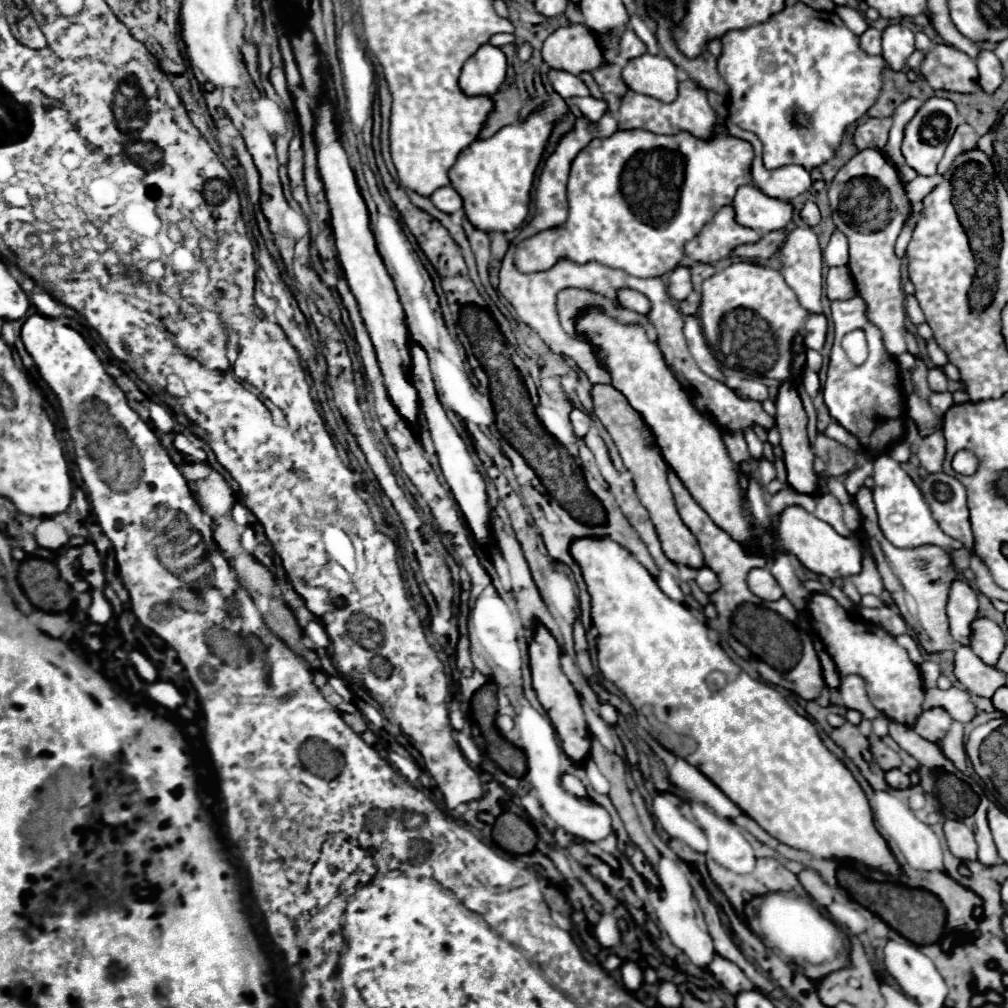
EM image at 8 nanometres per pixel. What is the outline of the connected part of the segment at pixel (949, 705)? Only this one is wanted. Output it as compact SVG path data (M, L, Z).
M938 687L927 689L925 692L923 709L944 708L954 720L970 722L976 716L976 706L970 700L970 694L962 688L948 688L941 690Z

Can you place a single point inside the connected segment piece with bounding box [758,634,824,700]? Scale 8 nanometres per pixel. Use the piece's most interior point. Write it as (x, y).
(805, 679)

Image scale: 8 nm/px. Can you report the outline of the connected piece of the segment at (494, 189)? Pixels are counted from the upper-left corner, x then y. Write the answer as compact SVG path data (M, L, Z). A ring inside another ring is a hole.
M552 92L550 100L530 114L526 122L506 126L492 138L476 140L464 148L464 152L460 152L456 164L448 172L448 178L452 188L456 188L464 200L466 218L476 224L476 228L482 232L512 232L520 228L528 216L534 172L546 148L552 124L566 112L566 102L556 92Z

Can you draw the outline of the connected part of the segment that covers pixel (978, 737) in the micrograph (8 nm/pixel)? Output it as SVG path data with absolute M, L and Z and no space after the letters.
M990 720L990 722L974 728L974 730L970 732L966 744L964 744L966 754L968 754L968 758L972 760L972 766L974 766L976 772L984 772L984 770L982 770L982 764L980 764L980 758L978 758L978 748L980 748L984 736L988 736L988 732L992 732L992 728L996 728L996 720Z

